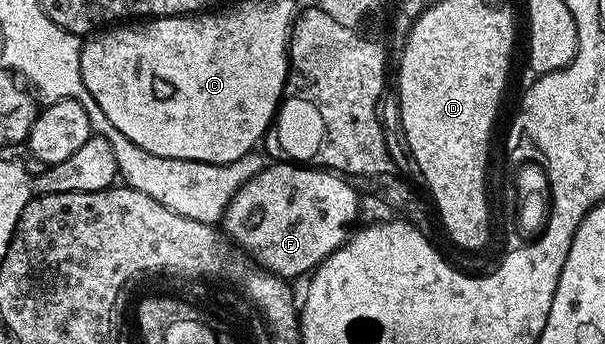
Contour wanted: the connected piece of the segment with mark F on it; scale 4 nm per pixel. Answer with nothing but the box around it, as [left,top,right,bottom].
[223,160,358,280]

